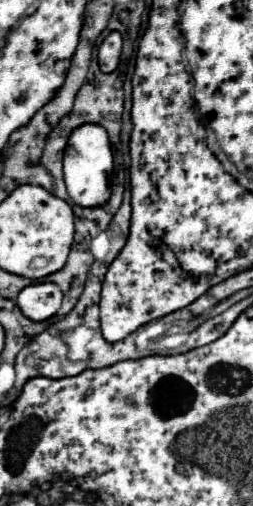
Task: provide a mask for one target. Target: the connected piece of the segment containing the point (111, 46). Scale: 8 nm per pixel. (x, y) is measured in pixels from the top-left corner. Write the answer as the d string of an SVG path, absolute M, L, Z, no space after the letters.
M117 31L109 33L105 37L105 41L101 43L97 57L99 57L99 67L103 73L113 73L117 69L119 59L121 59L121 45L123 45L123 41Z

